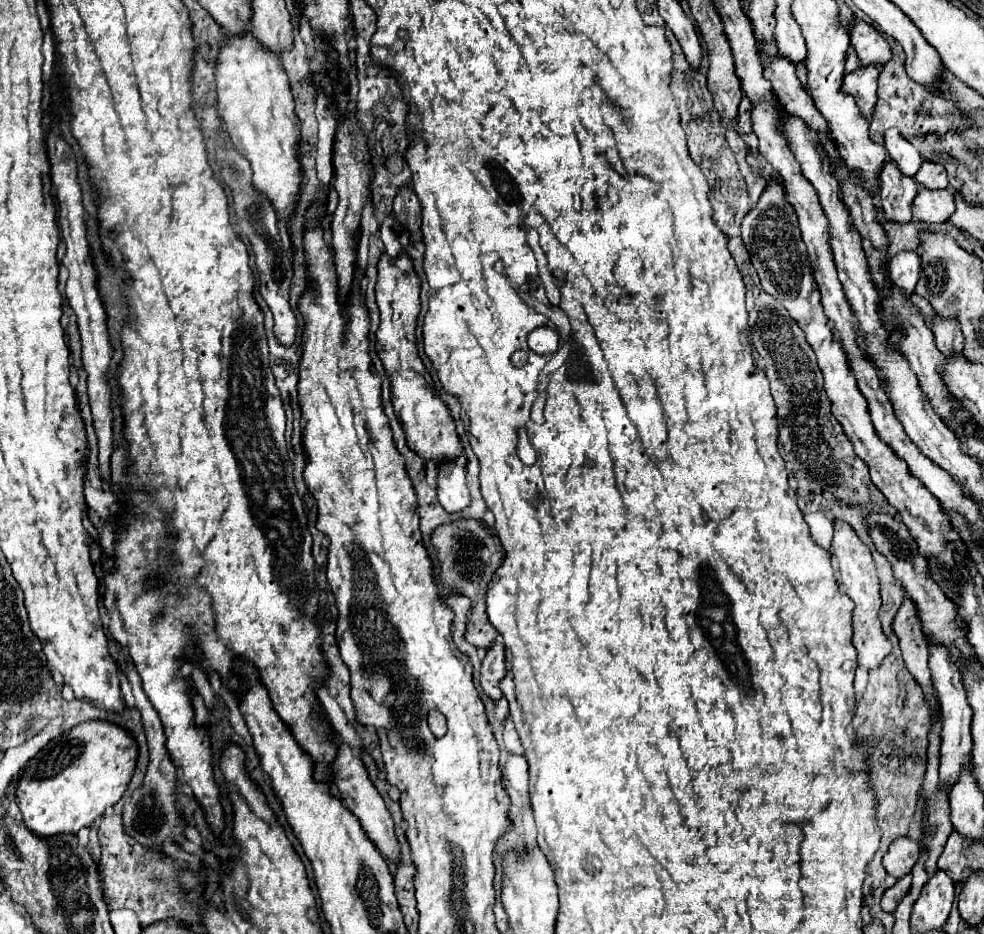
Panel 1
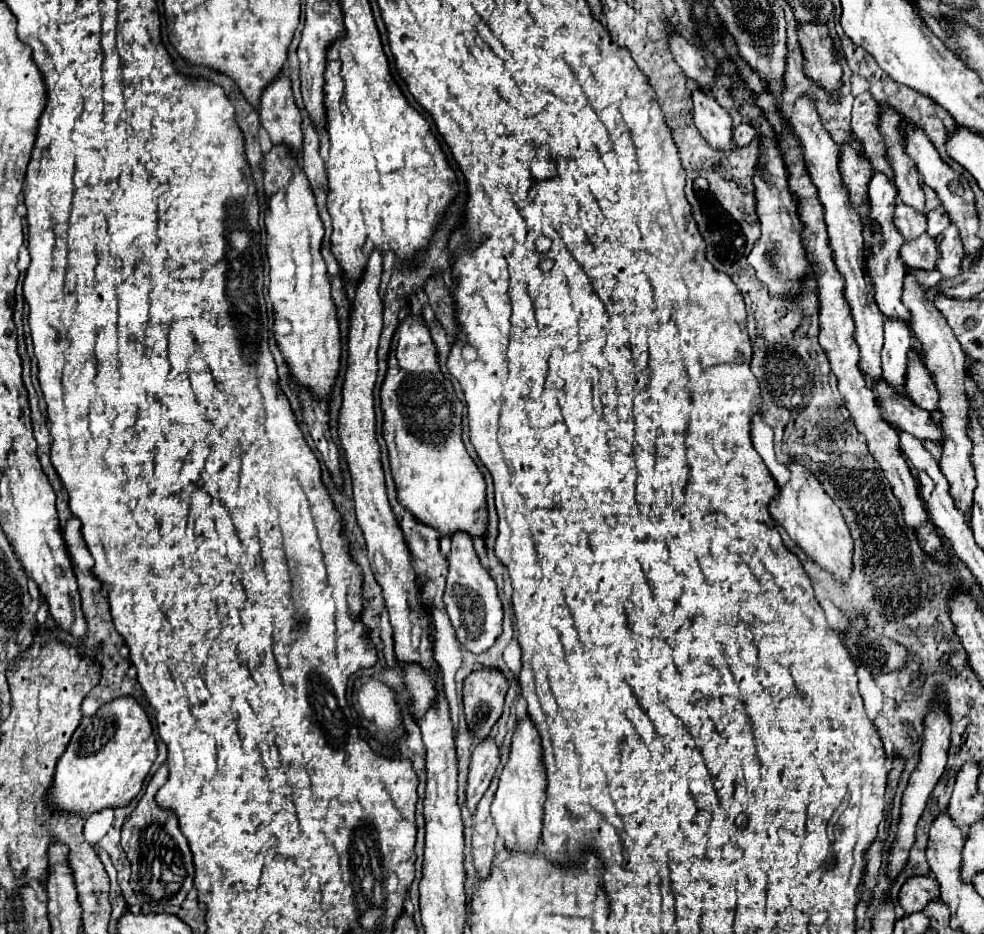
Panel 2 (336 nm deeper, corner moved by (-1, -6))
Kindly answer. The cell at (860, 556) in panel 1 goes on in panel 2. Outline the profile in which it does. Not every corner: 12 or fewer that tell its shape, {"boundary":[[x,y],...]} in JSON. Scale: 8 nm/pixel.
{"boundary":[[788,464],[768,512],[836,580],[852,572],[840,508],[806,466]]}

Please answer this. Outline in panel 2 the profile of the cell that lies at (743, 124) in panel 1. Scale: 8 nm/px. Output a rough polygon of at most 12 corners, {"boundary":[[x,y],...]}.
{"boundary":[[742,122],[734,128],[734,144],[748,146],[756,136],[754,126]]}

